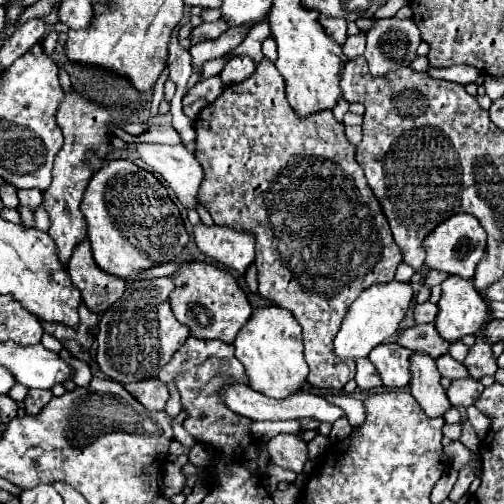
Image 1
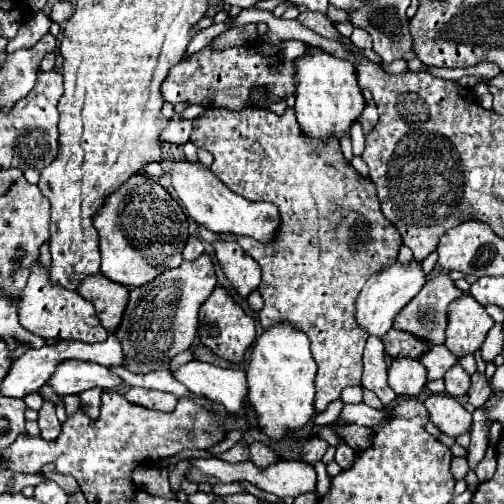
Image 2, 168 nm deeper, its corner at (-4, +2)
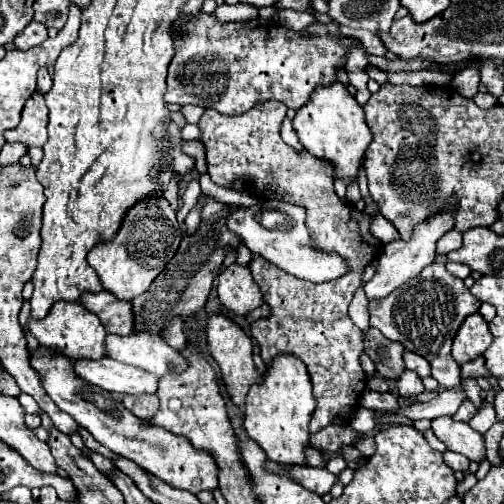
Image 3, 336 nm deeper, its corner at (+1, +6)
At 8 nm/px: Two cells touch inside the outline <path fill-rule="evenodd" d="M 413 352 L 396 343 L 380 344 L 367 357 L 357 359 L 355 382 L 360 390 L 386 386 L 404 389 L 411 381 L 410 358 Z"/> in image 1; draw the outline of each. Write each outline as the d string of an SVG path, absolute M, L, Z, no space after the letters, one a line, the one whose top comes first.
M396 343L380 344L367 356L386 388L404 389L411 381L410 358L413 352Z
M361 357L356 361L355 382L360 390L368 391L372 388L383 386L382 379L379 376L377 368L374 367L371 360L367 357Z

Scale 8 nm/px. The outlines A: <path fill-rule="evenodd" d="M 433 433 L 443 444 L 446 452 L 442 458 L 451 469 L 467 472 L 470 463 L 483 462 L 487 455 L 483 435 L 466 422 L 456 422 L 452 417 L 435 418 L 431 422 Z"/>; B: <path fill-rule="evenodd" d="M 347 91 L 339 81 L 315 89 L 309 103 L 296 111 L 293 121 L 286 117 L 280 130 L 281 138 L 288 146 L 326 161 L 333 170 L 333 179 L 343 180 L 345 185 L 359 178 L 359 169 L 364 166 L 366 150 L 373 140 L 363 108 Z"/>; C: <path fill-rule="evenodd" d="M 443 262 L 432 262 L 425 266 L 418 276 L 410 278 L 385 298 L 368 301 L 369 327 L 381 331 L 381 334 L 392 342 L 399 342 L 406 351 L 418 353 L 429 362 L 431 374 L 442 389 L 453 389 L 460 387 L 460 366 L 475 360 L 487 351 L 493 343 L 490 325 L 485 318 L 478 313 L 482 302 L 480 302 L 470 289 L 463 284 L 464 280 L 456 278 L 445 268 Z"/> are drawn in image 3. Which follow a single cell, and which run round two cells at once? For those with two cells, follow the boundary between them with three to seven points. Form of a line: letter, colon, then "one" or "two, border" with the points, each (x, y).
A: two, border (446, 450), (462, 453), (470, 462)
B: two, border (292, 121), (292, 128), (305, 150)
C: two, border (477, 313), (471, 313), (460, 324), (452, 340), (450, 353), (453, 360), (459, 366)

